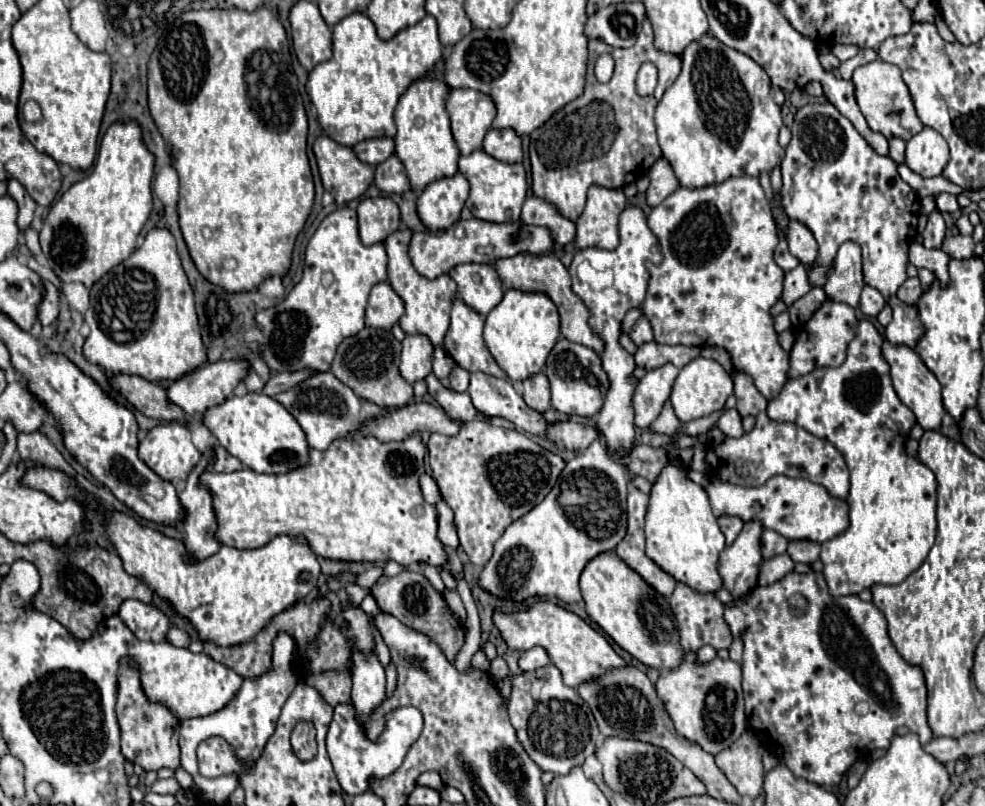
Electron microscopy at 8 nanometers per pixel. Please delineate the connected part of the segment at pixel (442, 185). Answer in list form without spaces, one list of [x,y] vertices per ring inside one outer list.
[[[461,173],[437,179],[421,191],[417,199],[417,213],[431,231],[445,231],[459,221],[467,195],[469,183]]]

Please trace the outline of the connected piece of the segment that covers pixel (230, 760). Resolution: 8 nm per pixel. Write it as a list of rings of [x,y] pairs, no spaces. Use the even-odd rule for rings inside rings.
[[[221,737],[203,741],[197,749],[197,757],[199,757],[199,771],[205,777],[219,777],[229,773],[241,775],[241,763],[237,761],[233,749]]]

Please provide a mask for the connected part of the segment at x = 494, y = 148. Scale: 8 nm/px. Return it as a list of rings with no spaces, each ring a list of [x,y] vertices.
[[[489,129],[483,141],[483,149],[505,163],[519,163],[523,159],[521,137],[513,129]]]

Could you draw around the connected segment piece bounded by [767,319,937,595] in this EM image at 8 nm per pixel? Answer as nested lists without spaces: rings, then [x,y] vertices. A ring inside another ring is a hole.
[[[861,319],[855,325],[855,337],[849,341],[847,357],[839,369],[815,369],[809,375],[791,379],[777,399],[767,405],[769,419],[777,423],[797,423],[811,435],[825,439],[837,447],[851,471],[851,491],[849,503],[849,529],[831,541],[821,543],[821,563],[823,575],[831,595],[857,595],[875,583],[895,585],[901,583],[909,573],[913,573],[925,561],[929,547],[933,545],[937,519],[937,479],[929,467],[905,453],[905,441],[915,425],[915,415],[905,407],[891,383],[889,365],[881,355],[883,335],[873,327],[871,321]]]

